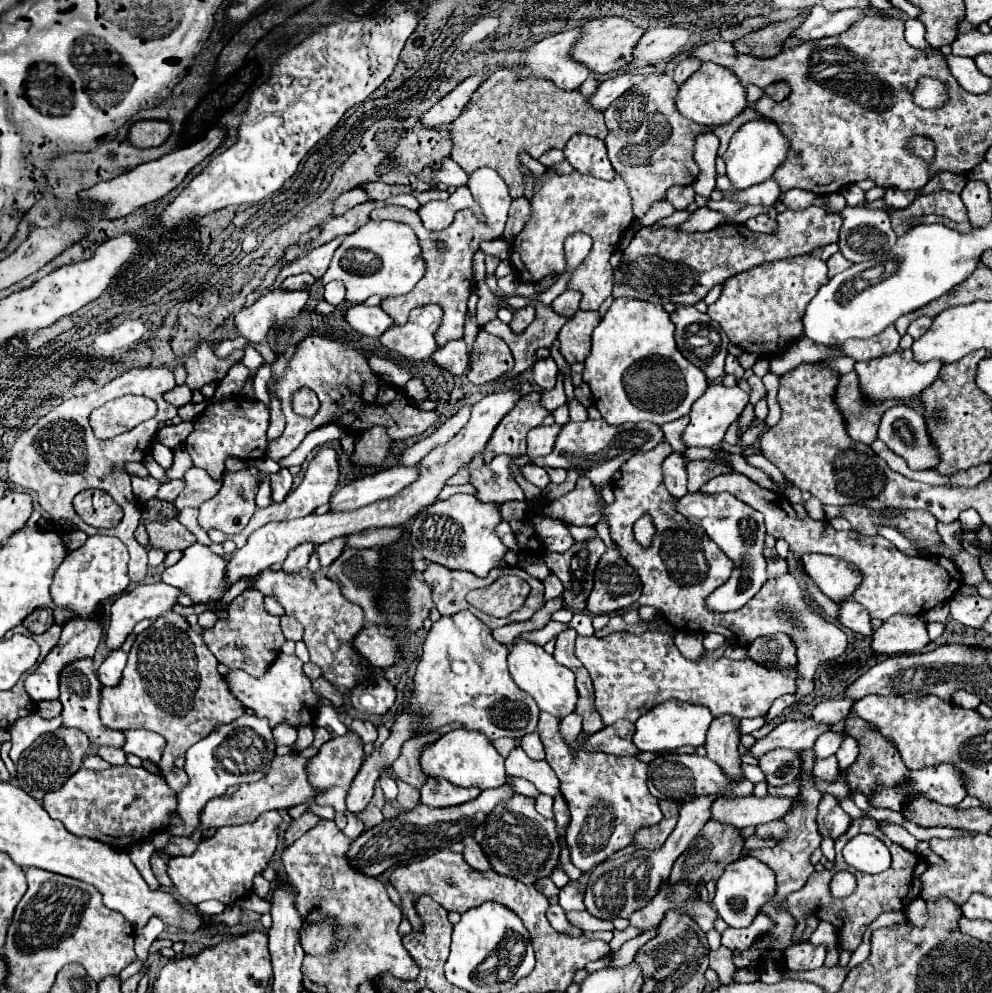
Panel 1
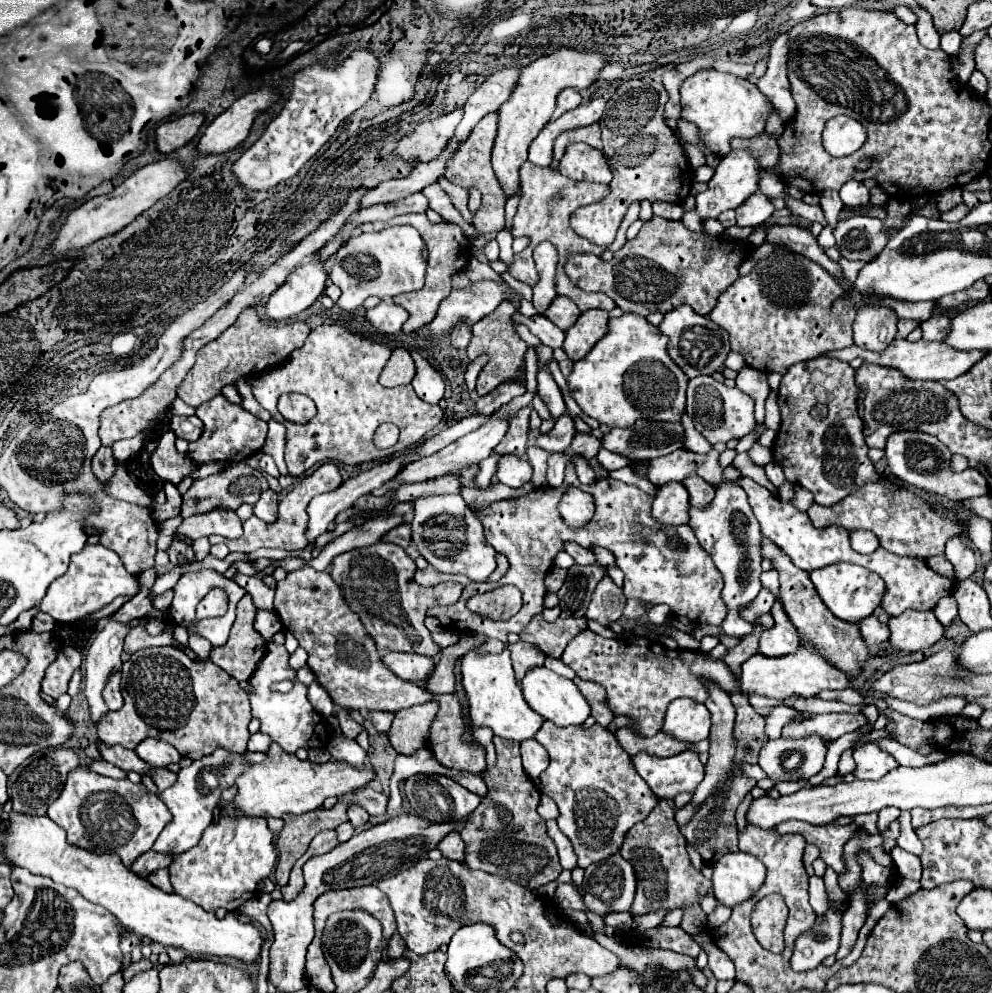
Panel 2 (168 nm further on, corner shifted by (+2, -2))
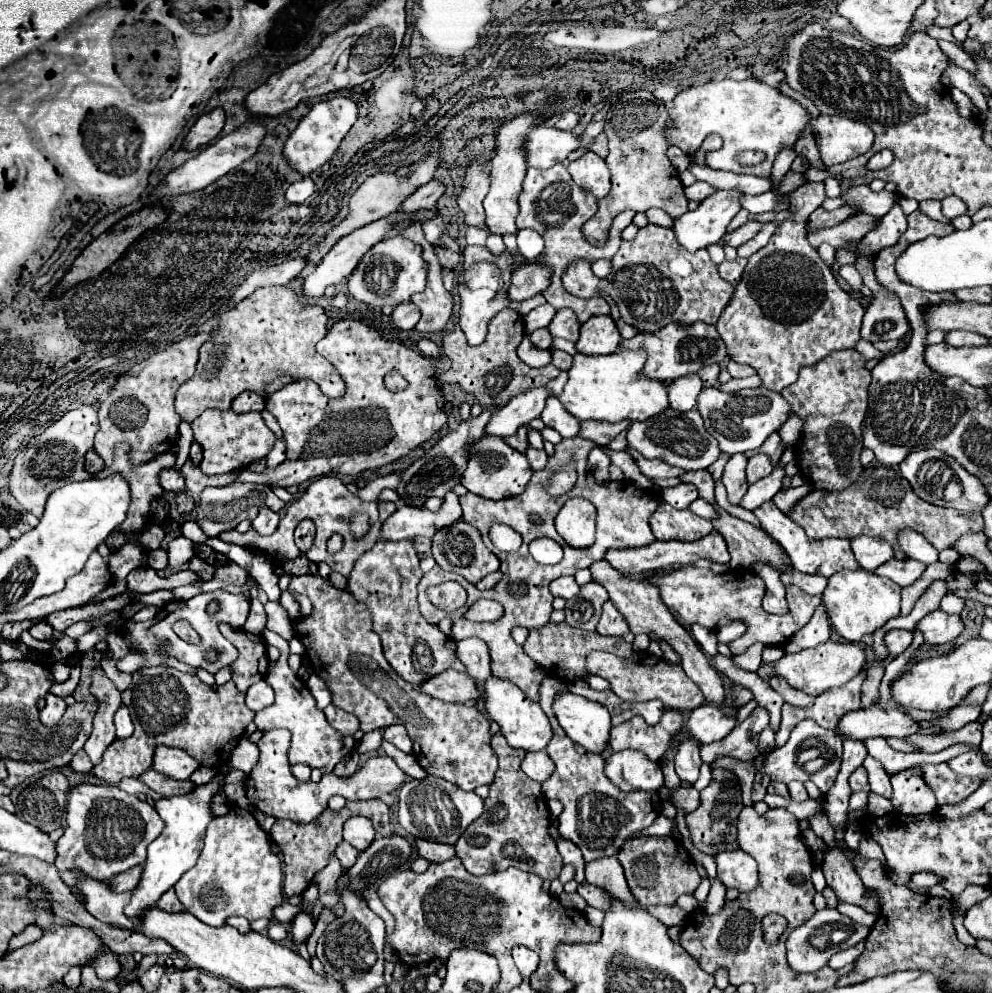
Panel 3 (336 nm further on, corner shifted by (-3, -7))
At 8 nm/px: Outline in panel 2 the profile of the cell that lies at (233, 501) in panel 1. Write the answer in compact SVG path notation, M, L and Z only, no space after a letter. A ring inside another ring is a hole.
M212 511L204 515L194 515L182 521L182 525L176 529L174 539L188 537L192 541L200 537L208 537L212 533L218 533L226 539L238 539L242 535L242 521L236 517L234 511L222 513L222 511Z

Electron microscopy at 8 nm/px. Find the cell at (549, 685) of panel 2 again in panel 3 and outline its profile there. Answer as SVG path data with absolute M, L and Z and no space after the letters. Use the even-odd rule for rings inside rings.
M557 692L553 698L553 714L573 742L583 744L589 752L605 750L611 730L605 706L579 694Z

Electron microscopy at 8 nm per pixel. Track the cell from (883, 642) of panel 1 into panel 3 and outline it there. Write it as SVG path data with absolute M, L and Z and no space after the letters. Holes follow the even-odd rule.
M933 610L915 626L923 634L927 644L947 644L953 642L963 632L963 622L959 616L949 616L943 610Z

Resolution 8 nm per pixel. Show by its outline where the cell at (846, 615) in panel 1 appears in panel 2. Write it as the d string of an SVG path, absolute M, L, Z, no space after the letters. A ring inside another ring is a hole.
M870 615L870 617L862 619L858 623L858 627L860 627L862 639L868 645L880 645L880 643L886 643L888 641L888 625L886 623L880 623L876 615Z

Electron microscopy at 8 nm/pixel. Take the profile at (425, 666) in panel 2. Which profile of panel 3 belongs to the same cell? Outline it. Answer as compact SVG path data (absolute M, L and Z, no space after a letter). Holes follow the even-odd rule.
M445 670L439 676L431 676L423 680L417 688L421 688L425 694L443 700L443 702L471 702L481 696L481 692L475 686L475 680L467 674L459 674L455 670Z

